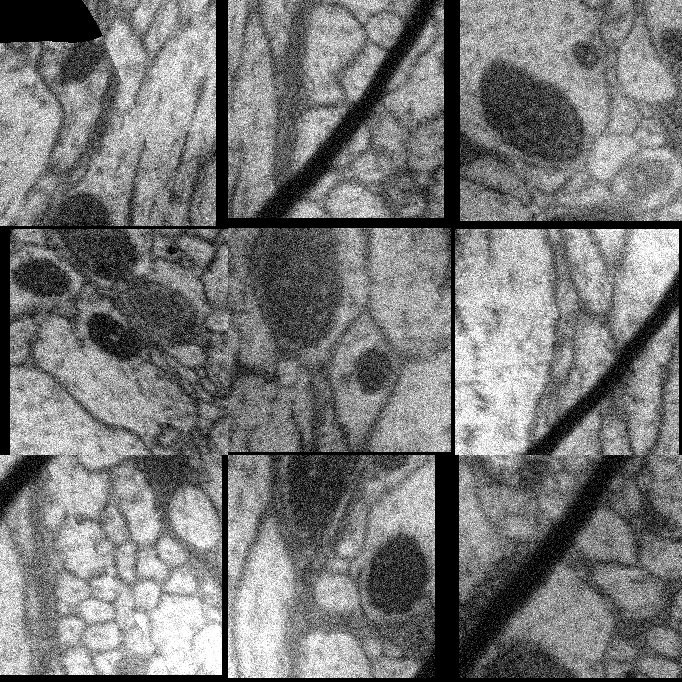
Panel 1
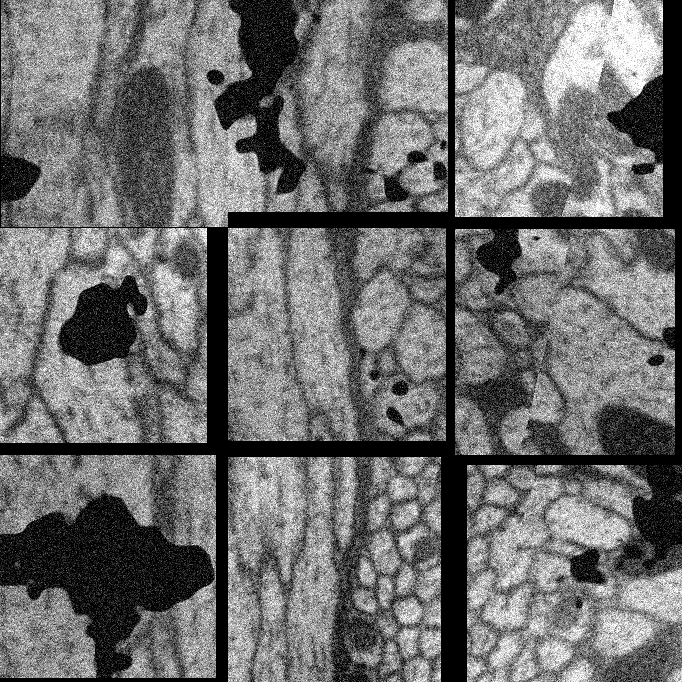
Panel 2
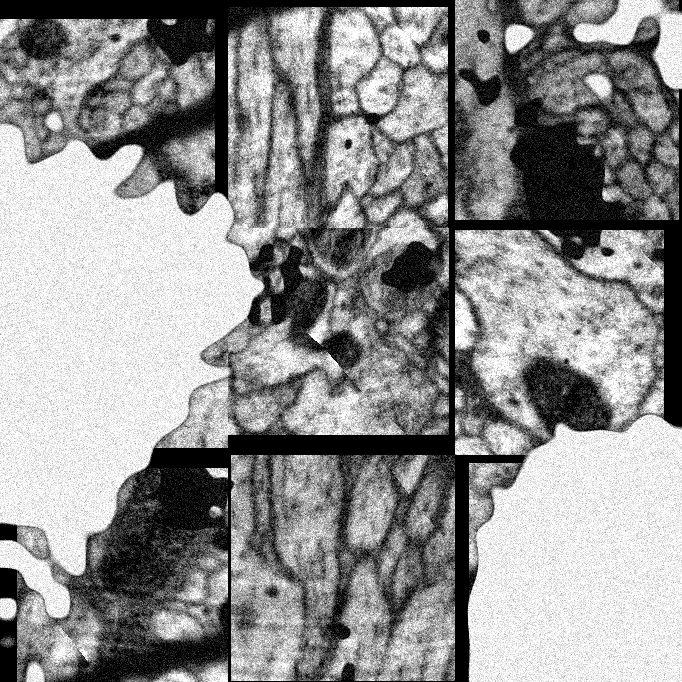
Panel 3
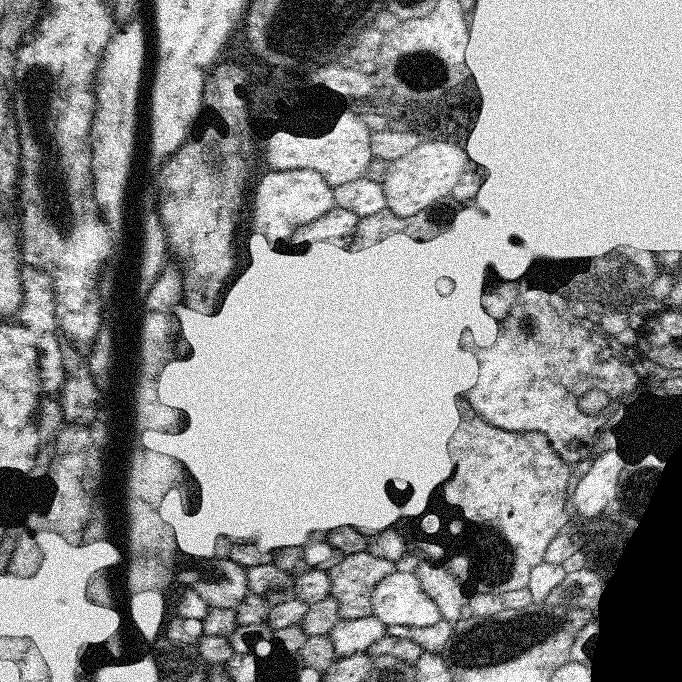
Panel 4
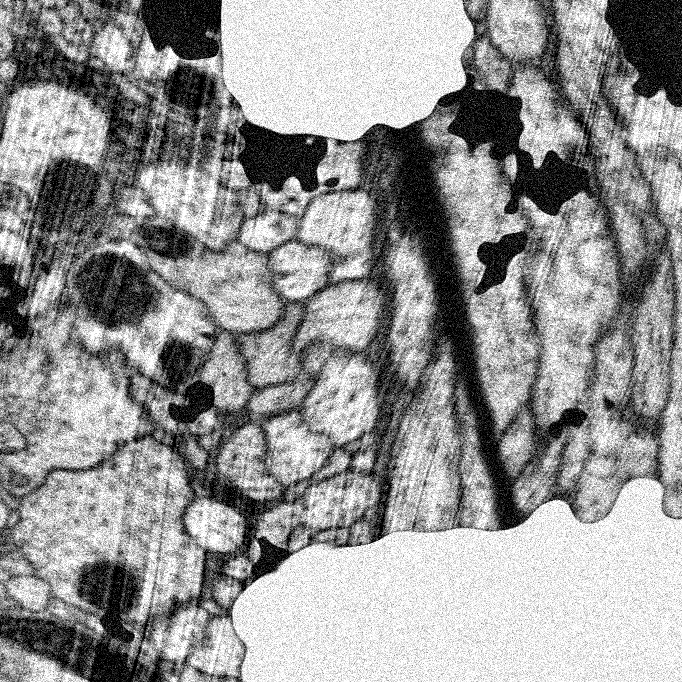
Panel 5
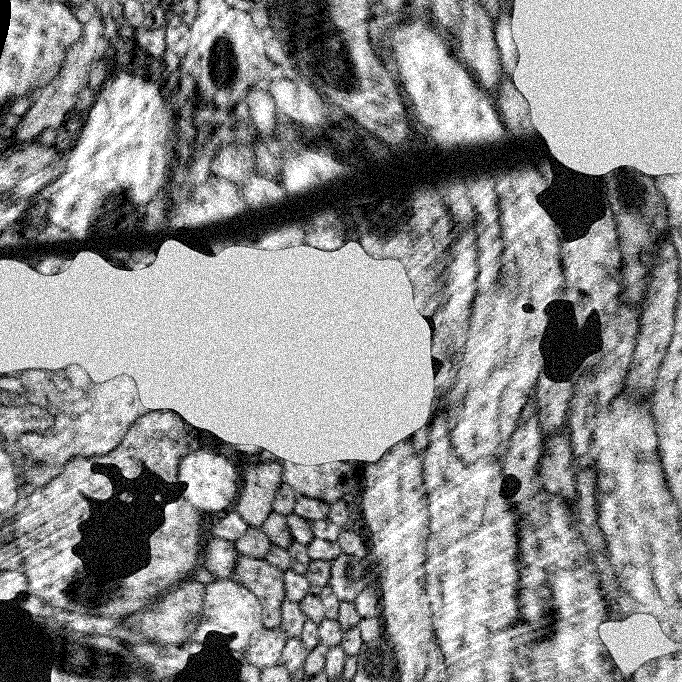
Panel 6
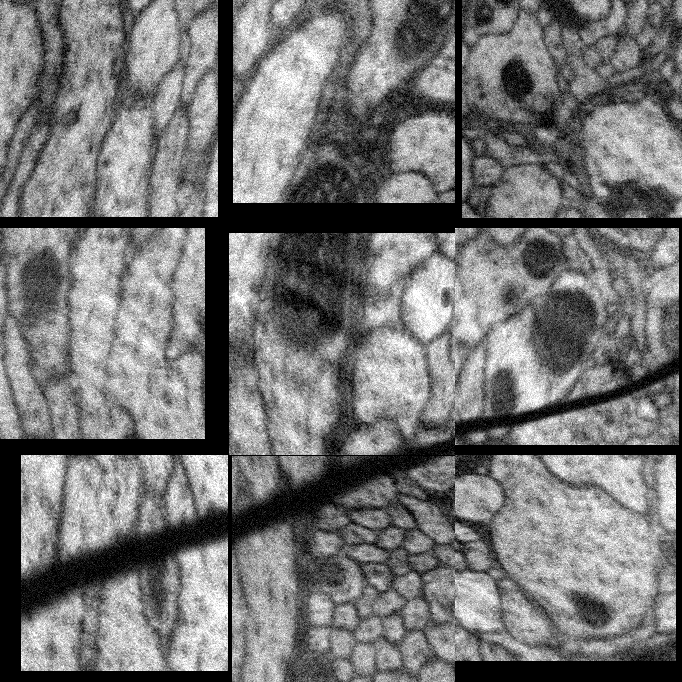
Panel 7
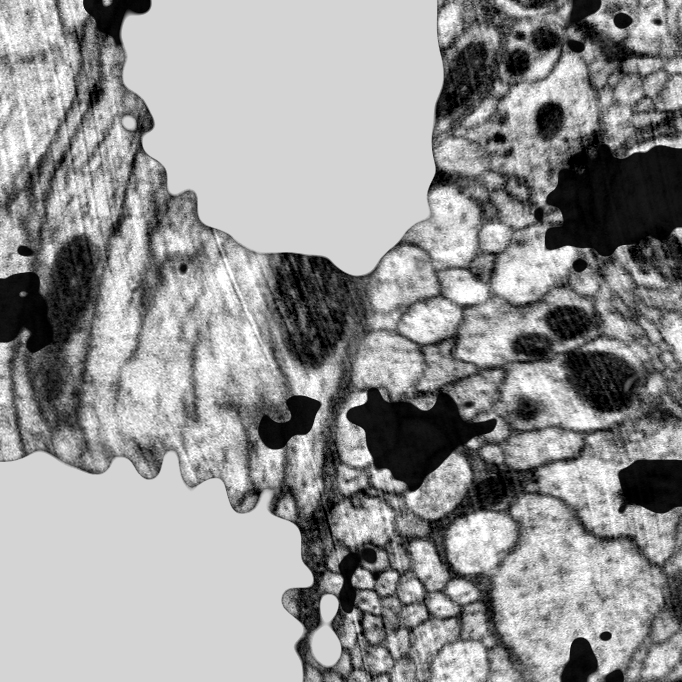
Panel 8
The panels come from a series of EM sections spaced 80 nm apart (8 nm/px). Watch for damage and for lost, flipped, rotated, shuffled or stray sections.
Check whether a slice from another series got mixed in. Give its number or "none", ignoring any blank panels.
none

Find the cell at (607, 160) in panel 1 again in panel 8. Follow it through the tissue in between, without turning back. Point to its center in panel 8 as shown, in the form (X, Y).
(662, 657)

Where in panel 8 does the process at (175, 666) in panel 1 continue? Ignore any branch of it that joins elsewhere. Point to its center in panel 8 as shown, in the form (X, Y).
(426, 640)

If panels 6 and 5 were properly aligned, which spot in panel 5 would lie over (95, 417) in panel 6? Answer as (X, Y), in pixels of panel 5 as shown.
(73, 439)

